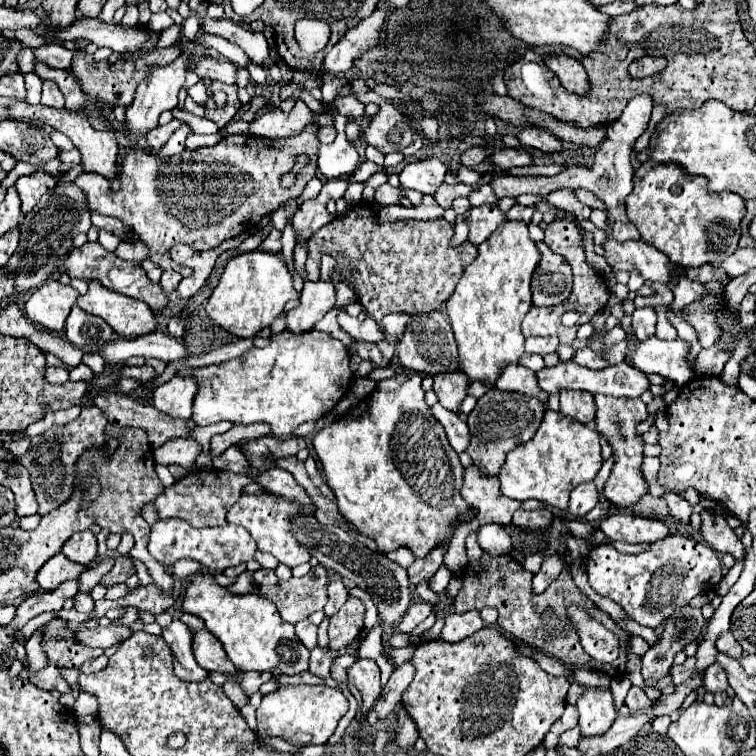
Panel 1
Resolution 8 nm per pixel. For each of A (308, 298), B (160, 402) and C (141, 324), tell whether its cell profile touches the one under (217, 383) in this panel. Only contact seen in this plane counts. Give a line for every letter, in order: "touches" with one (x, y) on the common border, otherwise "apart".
A: touches (299, 333)
B: touches (195, 391)
C: apart

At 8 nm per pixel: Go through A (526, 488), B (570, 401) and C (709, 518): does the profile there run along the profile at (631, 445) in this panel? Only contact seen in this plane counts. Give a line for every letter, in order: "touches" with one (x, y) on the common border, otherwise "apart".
A: touches (595, 428)
B: touches (595, 409)
C: apart

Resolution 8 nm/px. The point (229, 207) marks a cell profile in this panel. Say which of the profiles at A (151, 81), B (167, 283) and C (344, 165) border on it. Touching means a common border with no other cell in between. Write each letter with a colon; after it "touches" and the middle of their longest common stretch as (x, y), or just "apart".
A: touches (126, 136)
B: touches (176, 271)
C: touches (316, 160)

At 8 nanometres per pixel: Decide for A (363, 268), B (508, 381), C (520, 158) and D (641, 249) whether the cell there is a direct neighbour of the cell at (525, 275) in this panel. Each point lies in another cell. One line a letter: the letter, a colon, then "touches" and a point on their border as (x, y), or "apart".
A: touches (461, 276)
B: touches (501, 371)
C: apart
D: apart

